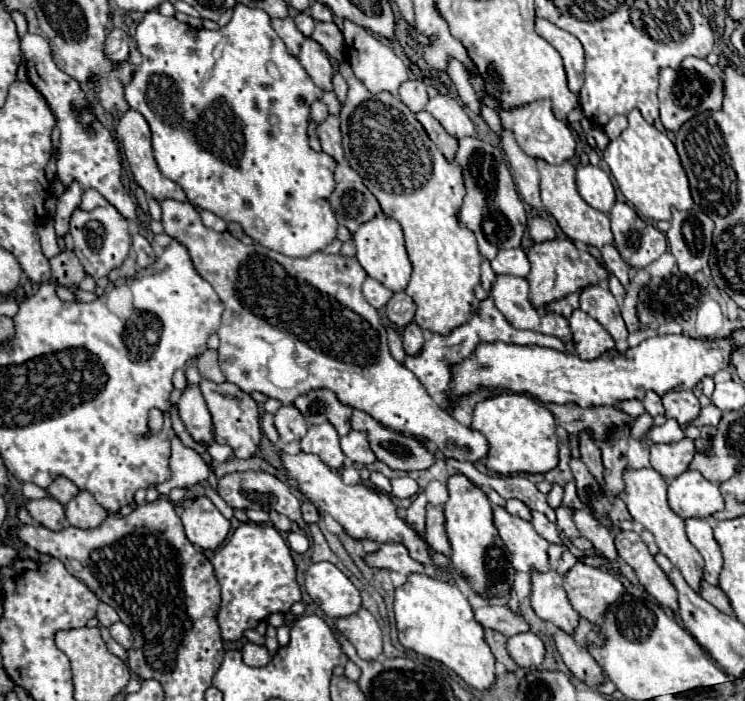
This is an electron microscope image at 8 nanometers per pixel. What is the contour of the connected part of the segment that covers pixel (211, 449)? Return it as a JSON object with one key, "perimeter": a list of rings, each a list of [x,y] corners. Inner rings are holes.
{"perimeter":[[[210,442],[210,444],[204,444],[204,448],[206,448],[206,452],[212,456],[214,462],[226,462],[228,458],[232,458],[232,450],[230,450],[228,446]]]}

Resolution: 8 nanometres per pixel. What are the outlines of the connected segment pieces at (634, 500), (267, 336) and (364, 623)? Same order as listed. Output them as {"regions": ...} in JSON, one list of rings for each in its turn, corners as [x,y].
{"regions":[[[[626,468],[624,470],[624,492],[626,492],[626,506],[630,516],[642,524],[648,532],[654,534],[656,544],[660,548],[660,552],[682,572],[684,580],[698,592],[700,590],[700,552],[696,552],[696,548],[692,548],[692,542],[688,540],[686,532],[684,532],[684,520],[672,512],[668,508],[668,500],[666,500],[666,480],[654,470],[654,468],[642,468],[642,470],[634,470],[634,468]]],[[[162,200],[160,208],[164,232],[186,246],[196,272],[216,290],[224,304],[222,324],[218,328],[218,364],[228,382],[248,394],[262,392],[270,398],[278,398],[282,404],[292,404],[296,396],[310,392],[312,388],[332,388],[332,392],[340,396],[340,402],[368,412],[390,430],[428,438],[446,458],[476,462],[488,454],[484,436],[462,426],[450,412],[442,410],[428,396],[420,380],[390,356],[386,328],[380,322],[378,310],[362,296],[362,284],[368,274],[356,258],[344,258],[340,254],[330,256],[324,252],[314,252],[308,258],[290,258],[264,248],[258,242],[246,246],[230,232],[214,232],[206,228],[190,202]]],[[[360,608],[352,616],[336,618],[334,628],[348,638],[348,642],[358,650],[360,658],[376,660],[382,654],[382,630],[366,608]]]]}

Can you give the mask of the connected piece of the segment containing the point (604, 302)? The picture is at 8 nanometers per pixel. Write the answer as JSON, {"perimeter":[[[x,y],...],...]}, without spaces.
{"perimeter":[[[596,284],[596,286],[584,288],[580,294],[580,310],[584,310],[588,316],[598,320],[608,330],[608,334],[616,342],[618,352],[628,350],[628,344],[626,344],[628,330],[626,330],[626,324],[620,316],[618,300],[614,298],[614,294],[606,286]]]}

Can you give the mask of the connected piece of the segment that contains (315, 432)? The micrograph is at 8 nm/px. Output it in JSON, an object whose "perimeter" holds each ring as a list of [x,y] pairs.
{"perimeter":[[[330,422],[310,426],[306,436],[302,438],[300,446],[304,452],[318,454],[320,460],[332,470],[338,470],[344,464],[344,452],[340,450],[338,432],[334,430],[334,426]]]}

